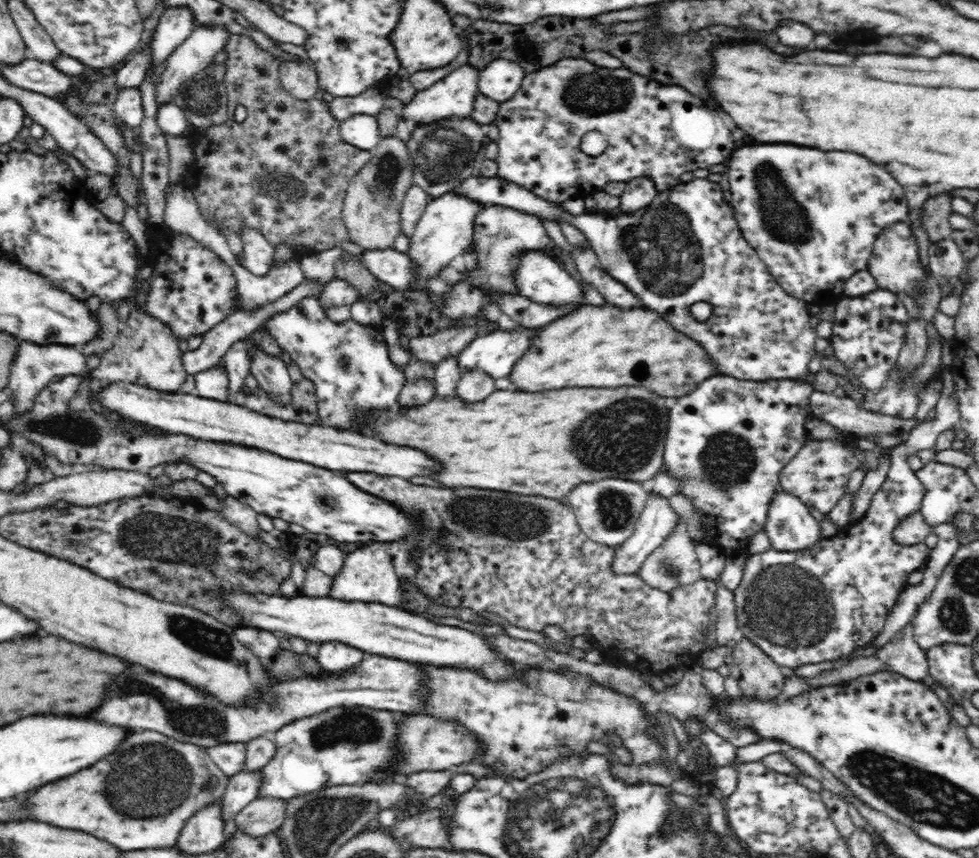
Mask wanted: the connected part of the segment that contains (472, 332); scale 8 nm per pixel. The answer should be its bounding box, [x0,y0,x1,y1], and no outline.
[409,326,478,366]

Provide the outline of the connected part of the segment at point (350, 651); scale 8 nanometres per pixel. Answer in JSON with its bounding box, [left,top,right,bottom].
[317,642,363,673]

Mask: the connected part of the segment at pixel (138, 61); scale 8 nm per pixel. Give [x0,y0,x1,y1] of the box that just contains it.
[114,43,152,90]

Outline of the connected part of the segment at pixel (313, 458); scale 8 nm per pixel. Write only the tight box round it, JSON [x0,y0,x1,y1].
[96,381,438,476]

